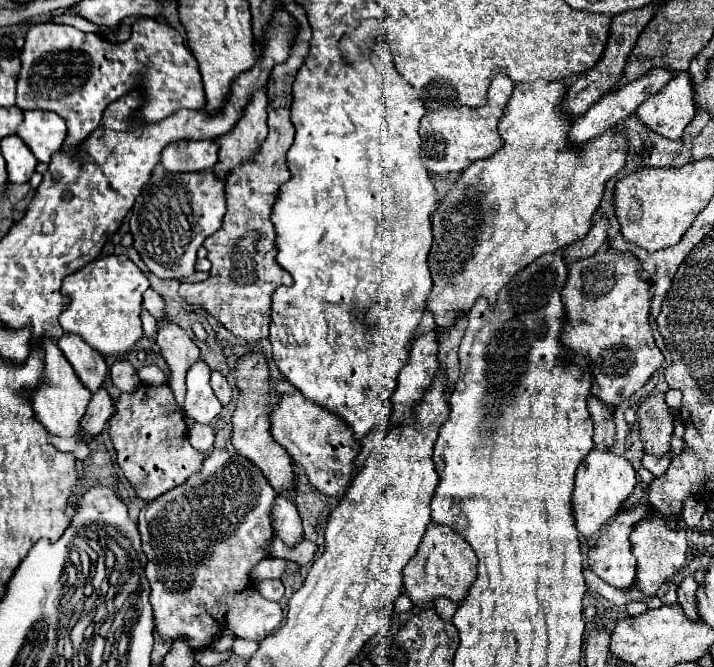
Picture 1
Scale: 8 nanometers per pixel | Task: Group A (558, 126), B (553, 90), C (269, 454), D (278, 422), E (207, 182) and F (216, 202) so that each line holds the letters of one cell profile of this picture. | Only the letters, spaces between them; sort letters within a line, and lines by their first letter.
A B
C
D
E F

